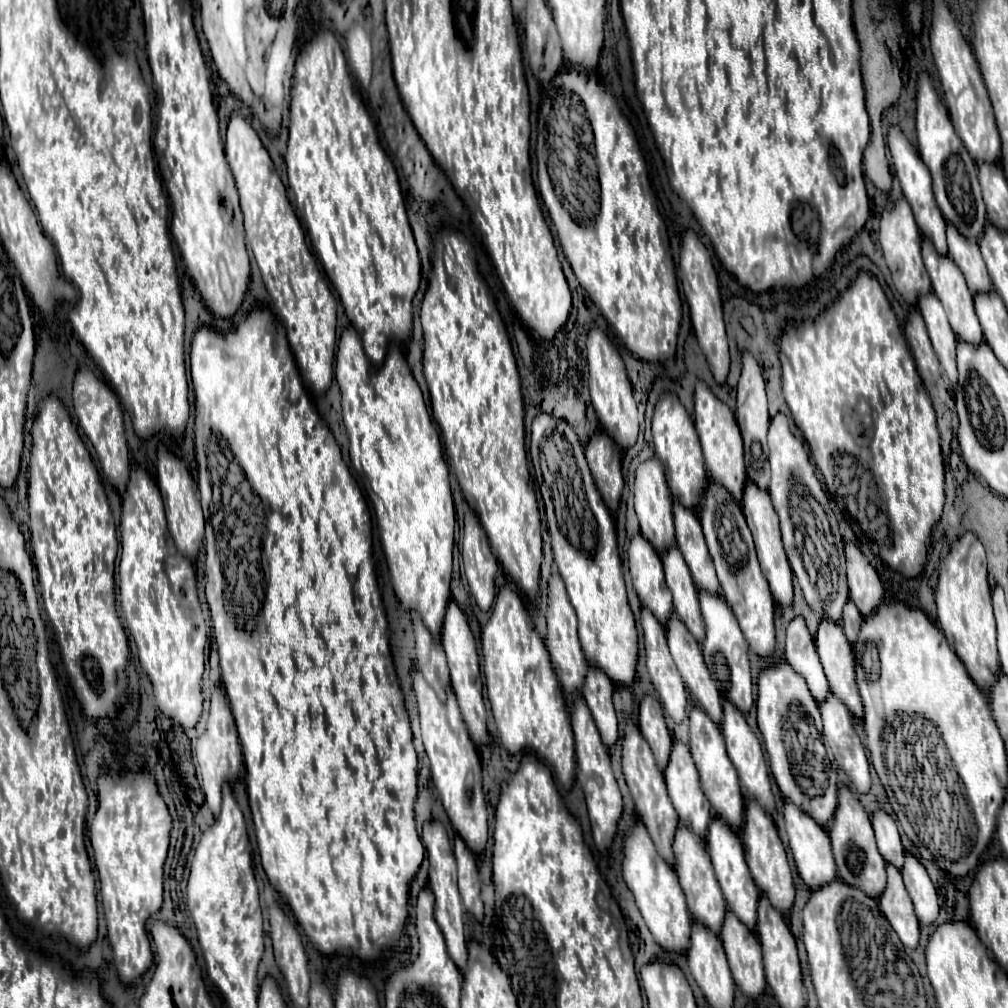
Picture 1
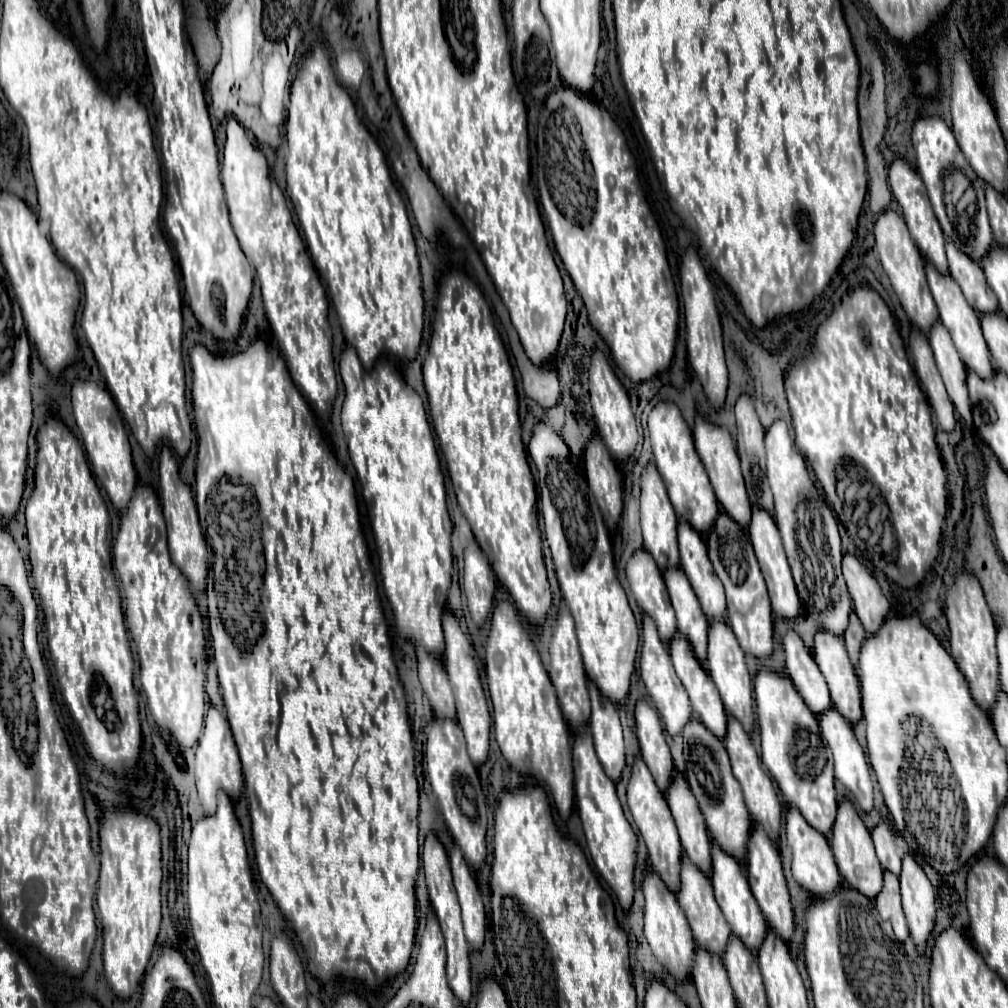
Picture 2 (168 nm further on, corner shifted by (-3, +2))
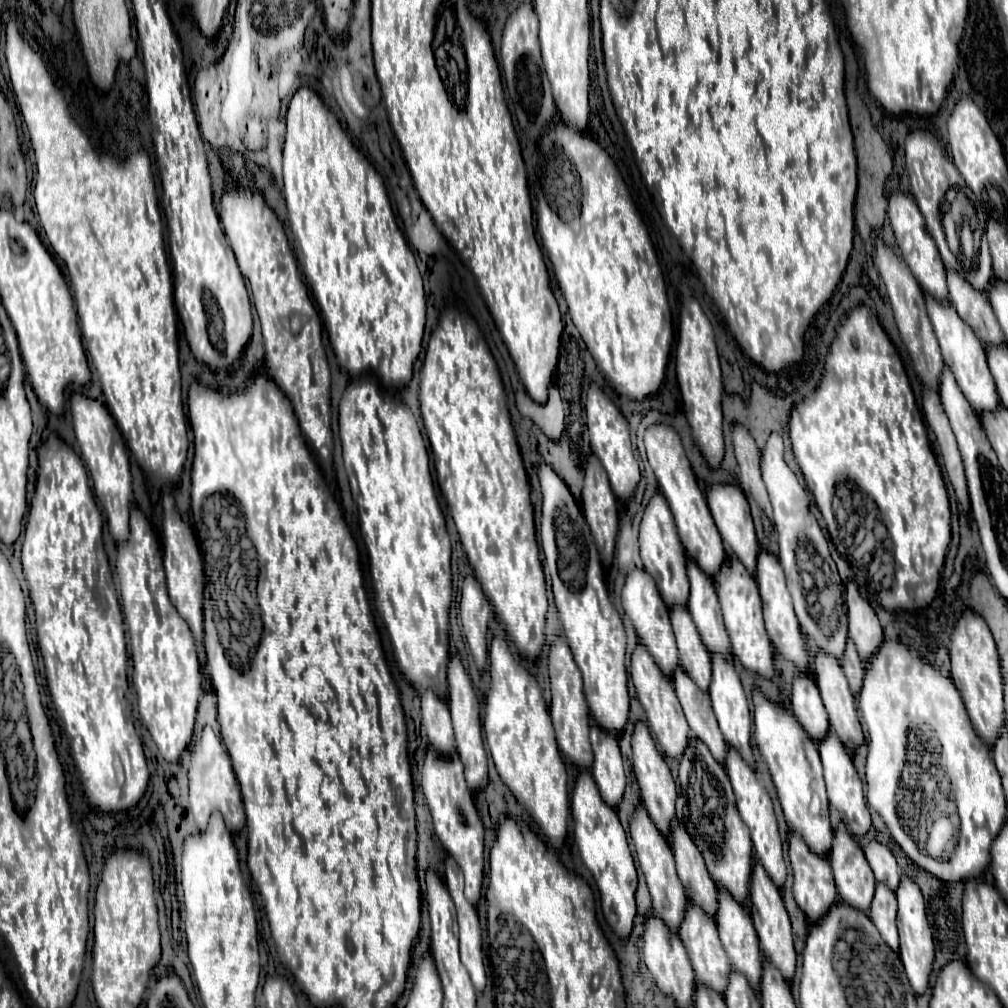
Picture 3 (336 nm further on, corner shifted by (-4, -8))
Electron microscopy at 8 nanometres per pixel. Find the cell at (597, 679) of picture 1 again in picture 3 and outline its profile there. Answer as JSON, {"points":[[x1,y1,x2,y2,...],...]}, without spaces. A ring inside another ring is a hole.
{"points":[[593,723,591,741,593,741,593,753,595,753,591,775,597,783,601,799,615,809,621,803,623,791,625,791,625,769,623,769,617,739]]}

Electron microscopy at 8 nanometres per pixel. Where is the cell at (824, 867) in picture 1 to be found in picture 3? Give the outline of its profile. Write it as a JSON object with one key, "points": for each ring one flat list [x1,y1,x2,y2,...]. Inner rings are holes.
{"points":[[793,833,789,837,789,861,791,861,791,869,793,869,793,895,795,895,797,905,807,915,809,921,821,919,829,911,833,901,837,899,837,889,833,885,833,875,831,875,829,863,823,857,817,857,815,853,811,853,809,847,805,845,805,841,801,841,801,837,797,837,797,833]]}

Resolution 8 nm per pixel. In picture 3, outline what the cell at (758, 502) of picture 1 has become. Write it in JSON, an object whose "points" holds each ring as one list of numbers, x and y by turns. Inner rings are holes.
{"points":[[761,551,759,553,759,561,757,561,757,571,755,571,755,579,759,585,759,593,761,593,761,601,763,601,763,619,765,619,765,631,773,643,773,647,779,651,779,655,783,655,787,661,791,661,795,667,799,667,801,671,805,671,809,667,809,659,807,659,807,639,801,633,801,627,797,623,797,617,793,613,793,603,791,603,791,595,783,577,783,569,777,561,777,557]]}

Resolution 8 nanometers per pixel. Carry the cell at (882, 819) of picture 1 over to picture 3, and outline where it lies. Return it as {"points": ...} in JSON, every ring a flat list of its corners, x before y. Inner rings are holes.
{"points":[[871,841,863,849,863,853,867,857,867,863,873,869,875,881,877,883,885,883,889,889,895,891,897,885,899,885,899,869,897,869,897,863,895,863,893,853,885,845,881,845,877,841]]}

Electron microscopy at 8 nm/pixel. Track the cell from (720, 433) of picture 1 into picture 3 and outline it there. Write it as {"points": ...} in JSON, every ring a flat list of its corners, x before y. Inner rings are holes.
{"points":[[709,487,705,497,707,497,709,511,713,515,713,521,719,529,719,533,721,533,721,539,723,539,727,553,735,555,745,565,745,569,753,575,755,565,757,565,759,545,757,545,755,527,753,527,753,519,751,519,751,511,749,511,749,503,747,503,745,495,741,493,739,487]]}

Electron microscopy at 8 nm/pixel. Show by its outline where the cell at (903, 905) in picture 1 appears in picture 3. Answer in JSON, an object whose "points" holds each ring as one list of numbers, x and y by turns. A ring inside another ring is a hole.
{"points":[[877,883,875,889,875,897,869,909,869,917,875,923,877,931,881,933,883,941,897,951,899,949,899,935,897,935,897,927,895,927,895,917,897,917,897,899,895,893,887,887]]}

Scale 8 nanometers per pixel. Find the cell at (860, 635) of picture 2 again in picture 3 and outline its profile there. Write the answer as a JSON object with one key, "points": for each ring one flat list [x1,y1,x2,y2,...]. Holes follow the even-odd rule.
{"points":[[847,641,847,649,845,649,845,655,841,659,841,667,847,675,849,689,853,693,859,693,861,681,863,681,863,675,865,675,865,667,863,667,863,661,857,657,857,649,855,649,853,641]]}

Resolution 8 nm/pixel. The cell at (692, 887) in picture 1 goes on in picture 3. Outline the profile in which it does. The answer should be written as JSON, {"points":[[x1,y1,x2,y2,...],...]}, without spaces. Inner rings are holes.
{"points":[[687,905,687,913,685,913,685,919,681,923,679,937,687,949,689,959,691,959,691,965,695,971,695,983,705,985,705,987,717,991,719,995,723,995,725,987,727,987,729,973,731,973,731,965,729,965,727,953,725,953,725,949,717,937,715,921,711,917,705,917,705,913,701,913,701,909,697,909,695,905]]}

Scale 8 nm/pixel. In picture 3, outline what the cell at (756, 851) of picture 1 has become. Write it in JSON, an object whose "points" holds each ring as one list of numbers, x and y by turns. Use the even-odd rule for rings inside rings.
{"points":[[755,863,753,867,753,893,751,893,751,919,759,937,759,945,761,945,761,953,763,957,775,965,783,979,789,983,793,973,795,973,795,947,793,947,793,935,791,935,791,921,789,915,785,911,783,899,779,889,775,887,775,883,771,881,771,877,765,873,761,863]]}

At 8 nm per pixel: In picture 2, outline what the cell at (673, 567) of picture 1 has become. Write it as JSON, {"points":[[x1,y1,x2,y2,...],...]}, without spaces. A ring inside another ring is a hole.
{"points":[[670,567,664,571,664,581,676,611,678,631,688,637,698,661,706,665,706,647,708,647,708,619,698,603,698,597,682,571,682,567]]}

